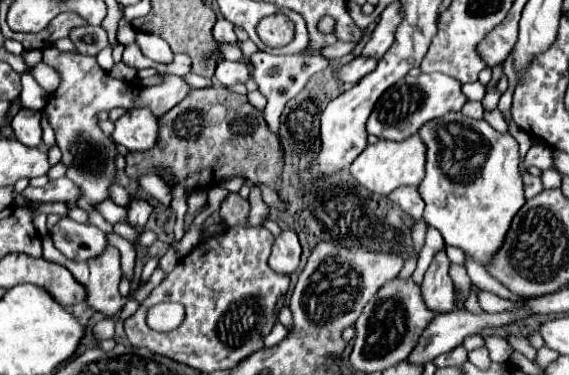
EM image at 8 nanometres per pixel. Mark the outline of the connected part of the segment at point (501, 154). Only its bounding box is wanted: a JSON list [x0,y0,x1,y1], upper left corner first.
[418,112,526,266]

